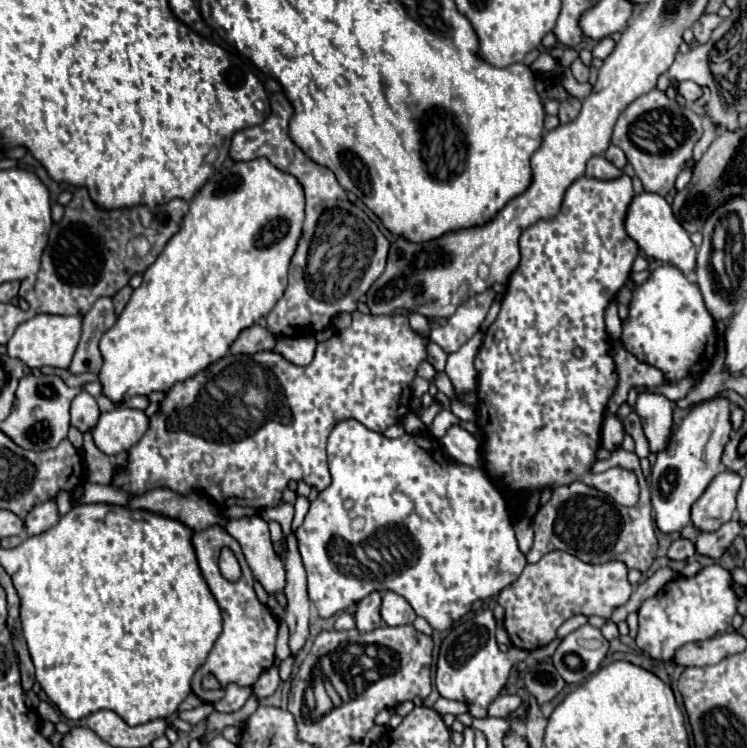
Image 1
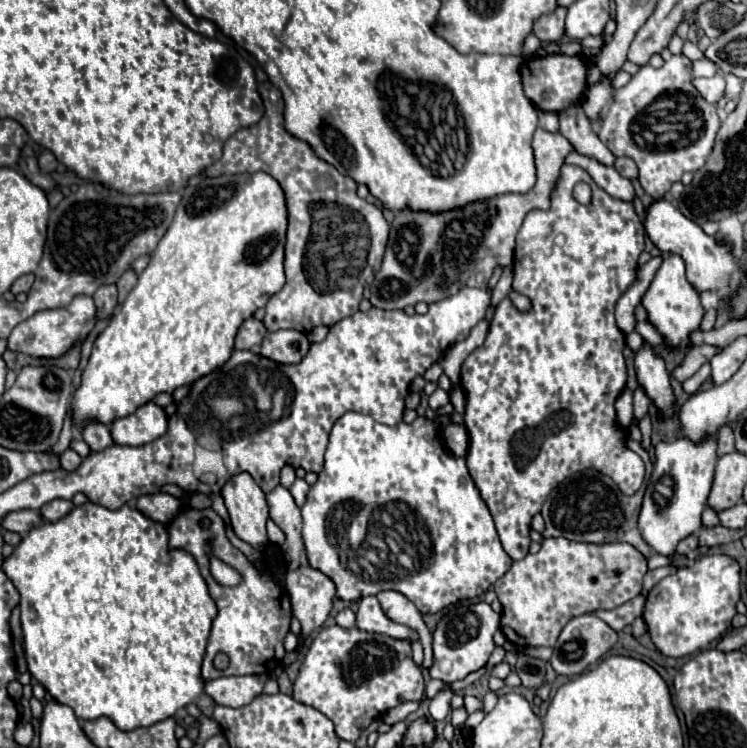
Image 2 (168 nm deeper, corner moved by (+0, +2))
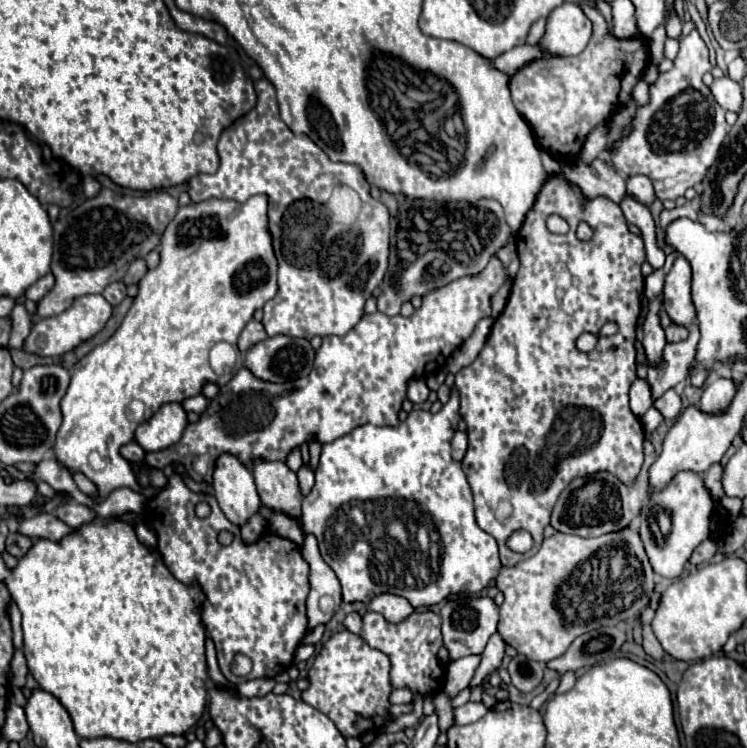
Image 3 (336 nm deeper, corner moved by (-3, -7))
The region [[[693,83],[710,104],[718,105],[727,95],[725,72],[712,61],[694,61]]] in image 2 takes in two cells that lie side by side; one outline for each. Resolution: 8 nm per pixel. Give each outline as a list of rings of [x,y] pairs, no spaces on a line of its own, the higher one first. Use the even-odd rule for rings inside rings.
[[[698,60],[693,63],[693,77],[712,77],[719,70],[719,66],[712,61]]]
[[[722,69],[716,71],[712,77],[693,77],[693,83],[710,104],[718,105],[727,95],[725,72]]]

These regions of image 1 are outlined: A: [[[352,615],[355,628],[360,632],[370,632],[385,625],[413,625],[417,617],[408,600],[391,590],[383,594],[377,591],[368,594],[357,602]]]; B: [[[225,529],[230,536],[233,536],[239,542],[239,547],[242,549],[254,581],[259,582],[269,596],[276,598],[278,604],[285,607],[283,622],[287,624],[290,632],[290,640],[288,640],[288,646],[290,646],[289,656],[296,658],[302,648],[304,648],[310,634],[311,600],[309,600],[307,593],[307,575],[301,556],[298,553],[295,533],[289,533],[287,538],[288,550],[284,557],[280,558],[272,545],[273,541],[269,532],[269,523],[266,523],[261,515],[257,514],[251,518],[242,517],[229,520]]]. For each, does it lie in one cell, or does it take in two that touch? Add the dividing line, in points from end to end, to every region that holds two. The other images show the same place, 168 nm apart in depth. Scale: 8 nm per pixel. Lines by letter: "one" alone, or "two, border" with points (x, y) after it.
A: two, border (382, 594), (379, 613), (385, 624)
B: two, border (283, 558), (282, 561), (285, 568), (285, 606)

